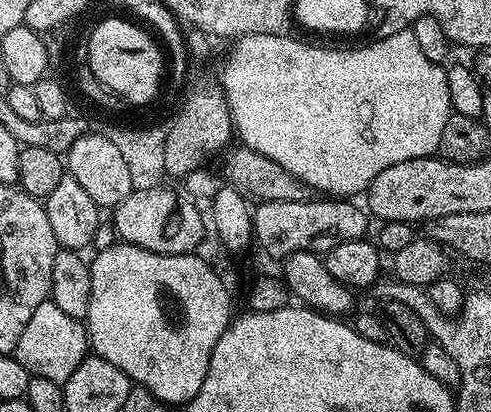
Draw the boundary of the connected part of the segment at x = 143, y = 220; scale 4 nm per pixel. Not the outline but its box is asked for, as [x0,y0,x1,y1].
[113,187,205,255]

